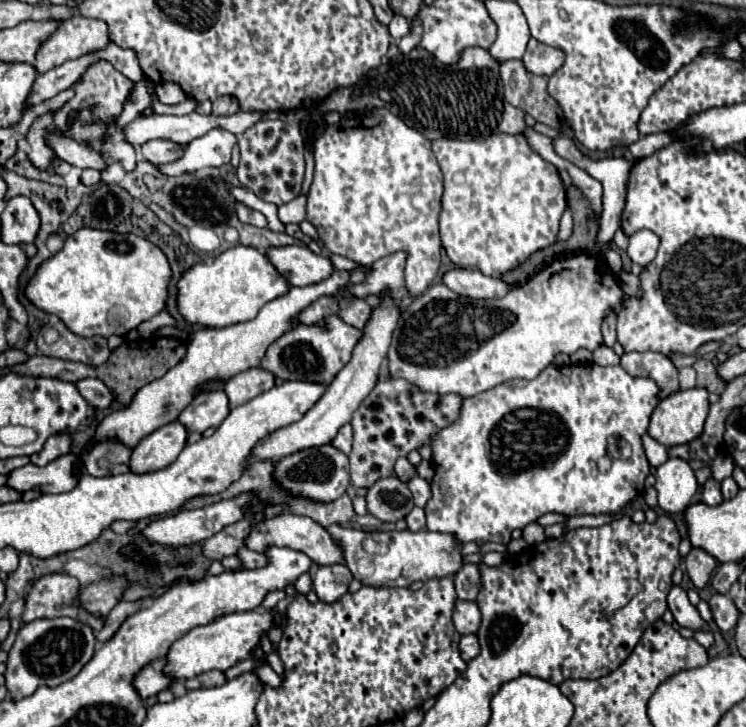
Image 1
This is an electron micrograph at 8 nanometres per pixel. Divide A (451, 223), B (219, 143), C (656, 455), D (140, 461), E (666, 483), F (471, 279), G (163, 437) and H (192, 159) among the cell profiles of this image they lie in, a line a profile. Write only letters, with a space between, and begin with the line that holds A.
A
B H
C
D G
E
F

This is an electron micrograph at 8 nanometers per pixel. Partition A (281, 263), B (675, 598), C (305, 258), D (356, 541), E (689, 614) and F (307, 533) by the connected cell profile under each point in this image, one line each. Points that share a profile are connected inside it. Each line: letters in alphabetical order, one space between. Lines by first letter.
A C
B E
D
F

